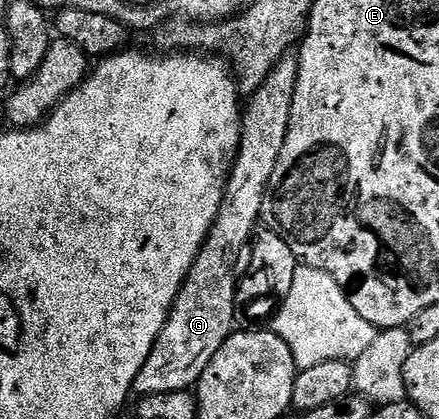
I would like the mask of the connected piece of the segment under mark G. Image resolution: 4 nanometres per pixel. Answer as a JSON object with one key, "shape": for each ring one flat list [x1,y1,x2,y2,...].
{"shape":[[294,52,284,53,269,75,250,94,245,101,243,126,239,150,231,163,231,172,227,174,227,186,223,192,223,202,219,208,213,227,207,232,207,238,201,250,195,256,193,267,187,276,187,282,181,287,177,299,173,303,171,313,167,317,165,327,153,343,153,351,149,351,149,359,145,359,145,367,137,371,134,392,140,398,161,395,162,393,182,393,198,386,199,376,209,367,213,355,221,351,221,347,236,332,235,317,235,286,237,284,237,269,235,260,244,256,249,242,261,221,265,191,269,187,269,179,273,179,273,167,277,167,277,159,281,159,281,147,285,147,285,135,289,135,289,115,293,111,293,91,297,91,297,75,299,74,299,59]]}

